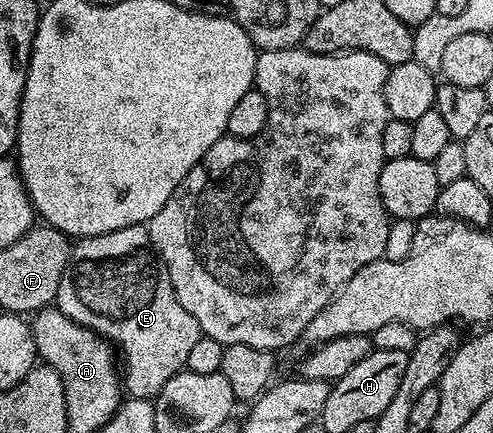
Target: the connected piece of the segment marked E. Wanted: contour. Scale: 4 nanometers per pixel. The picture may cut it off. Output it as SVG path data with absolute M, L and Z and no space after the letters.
M132 225L119 231L107 231L107 235L80 238L69 250L69 262L59 283L55 308L63 311L67 319L115 343L123 358L123 389L129 397L156 397L159 391L163 391L167 379L185 369L187 354L203 336L199 323L195 323L194 317L183 311L179 299L175 299L167 267L154 251L145 225Z

